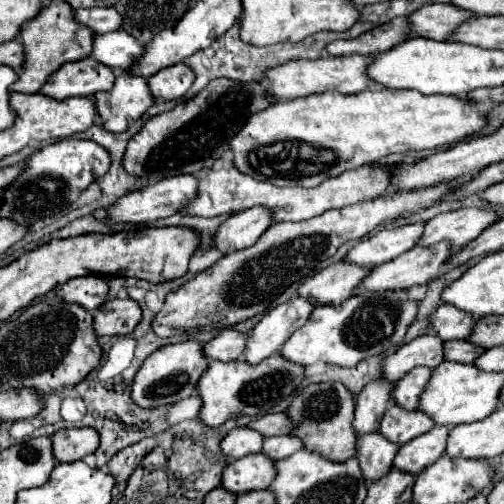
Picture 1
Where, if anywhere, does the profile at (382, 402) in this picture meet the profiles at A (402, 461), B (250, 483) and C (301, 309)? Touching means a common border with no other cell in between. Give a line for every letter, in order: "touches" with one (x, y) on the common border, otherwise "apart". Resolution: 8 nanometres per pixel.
A: apart
B: apart
C: apart

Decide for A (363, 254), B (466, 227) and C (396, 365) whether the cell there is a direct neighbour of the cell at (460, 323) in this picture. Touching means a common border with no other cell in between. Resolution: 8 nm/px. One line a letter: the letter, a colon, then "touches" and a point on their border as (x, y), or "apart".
A: apart
B: apart
C: touches (438, 335)

